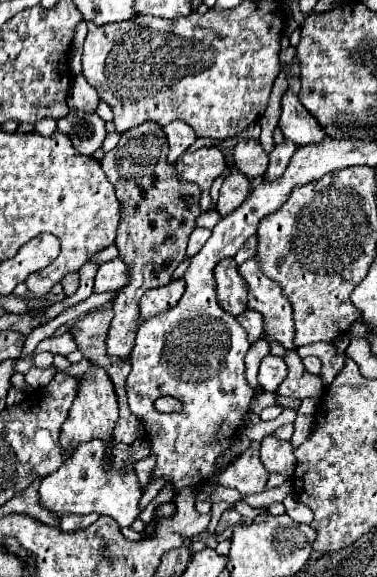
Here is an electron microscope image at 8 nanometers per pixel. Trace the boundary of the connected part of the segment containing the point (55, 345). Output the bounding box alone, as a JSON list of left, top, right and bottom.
[34,332,78,356]

